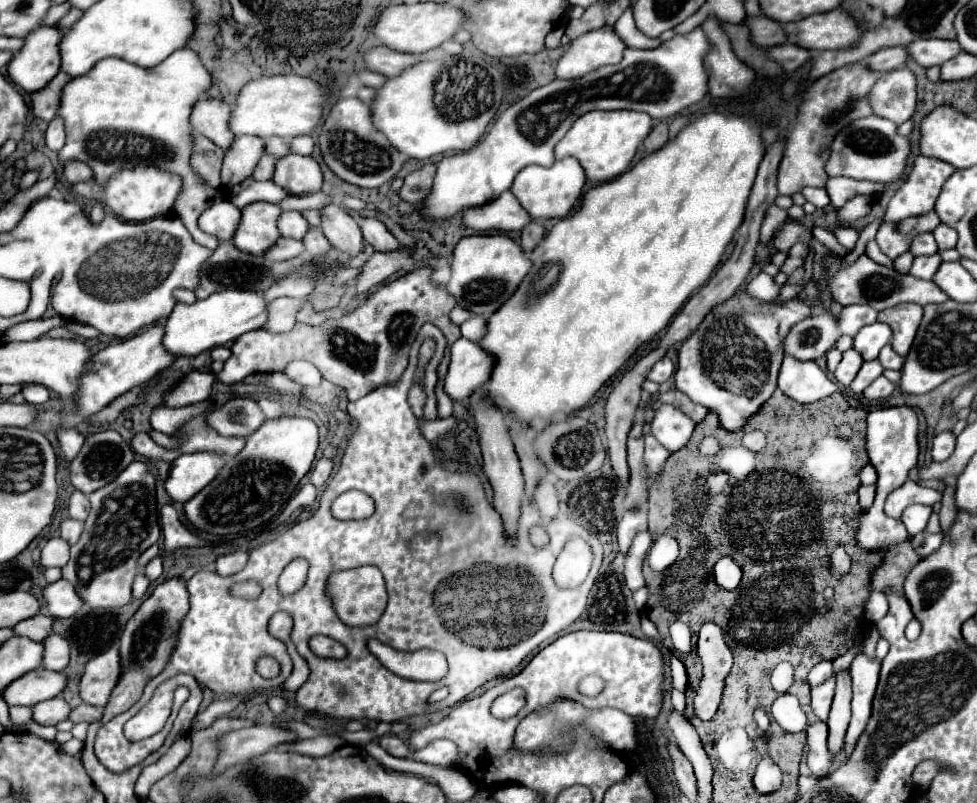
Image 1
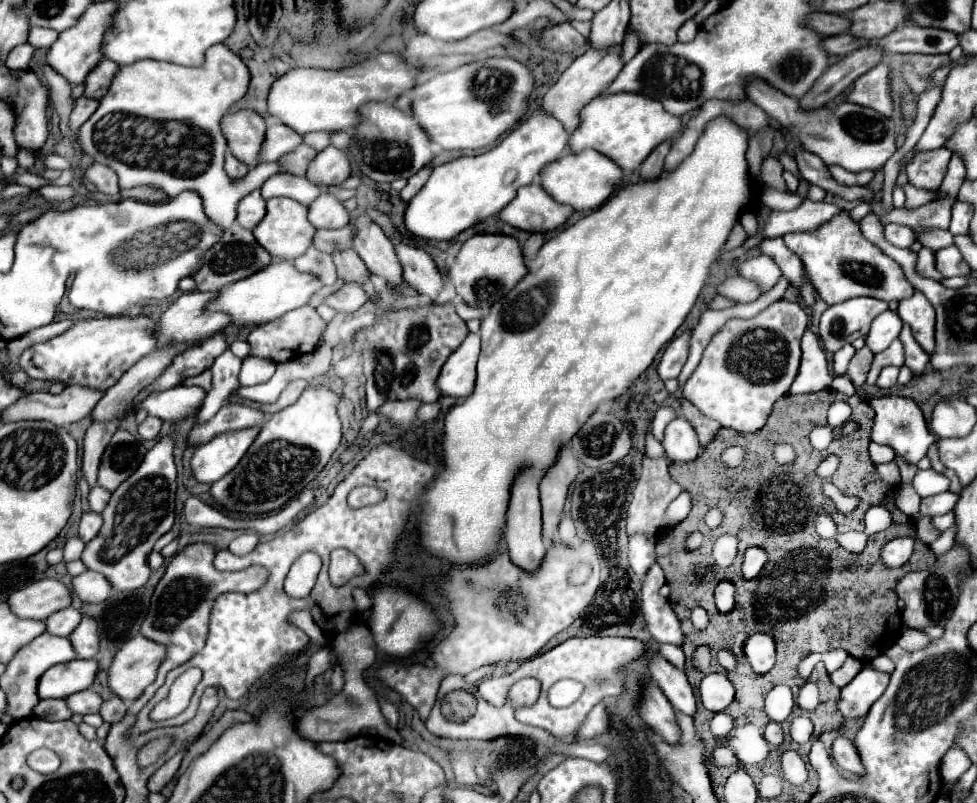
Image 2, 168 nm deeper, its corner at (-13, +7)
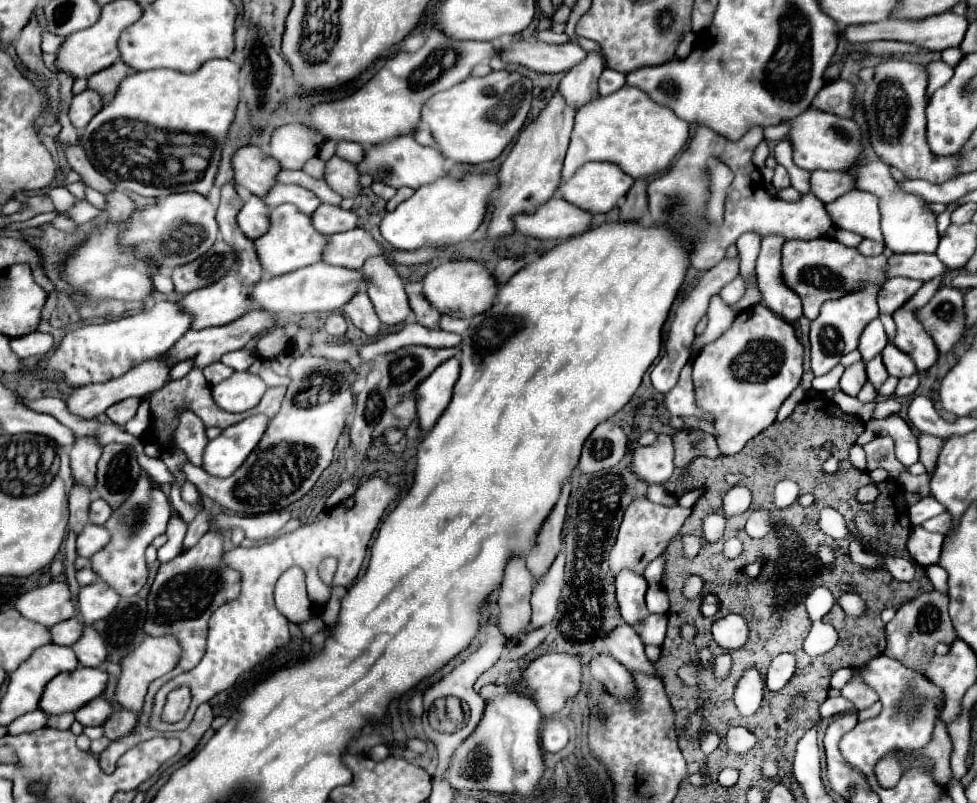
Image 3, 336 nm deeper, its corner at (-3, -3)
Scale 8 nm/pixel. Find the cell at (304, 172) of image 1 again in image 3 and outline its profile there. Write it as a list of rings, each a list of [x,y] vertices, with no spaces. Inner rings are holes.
[[[337,156],[327,160],[323,180],[327,182],[327,186],[331,190],[341,194],[343,198],[355,198],[361,192],[359,174],[357,174],[355,164],[347,162],[343,158],[337,158]]]

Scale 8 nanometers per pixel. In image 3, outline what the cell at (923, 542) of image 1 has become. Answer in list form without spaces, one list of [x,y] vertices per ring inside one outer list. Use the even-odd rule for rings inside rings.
[[[939,514],[937,518],[931,518],[931,520],[927,520],[925,524],[923,524],[923,528],[925,530],[929,530],[929,532],[939,532],[939,534],[947,534],[949,532],[949,526],[953,524],[953,518],[951,518],[951,514]]]

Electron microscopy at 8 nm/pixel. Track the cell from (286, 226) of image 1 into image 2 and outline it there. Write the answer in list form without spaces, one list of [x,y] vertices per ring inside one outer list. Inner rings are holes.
[[[321,194],[309,206],[309,222],[315,228],[343,228],[351,222],[351,212],[331,194]]]

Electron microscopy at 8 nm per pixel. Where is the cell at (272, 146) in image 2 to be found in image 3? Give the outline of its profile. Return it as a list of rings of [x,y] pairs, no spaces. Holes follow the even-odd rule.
[[[287,124],[273,132],[269,142],[271,156],[281,164],[285,170],[301,170],[303,164],[317,156],[323,138],[313,134],[303,124]]]

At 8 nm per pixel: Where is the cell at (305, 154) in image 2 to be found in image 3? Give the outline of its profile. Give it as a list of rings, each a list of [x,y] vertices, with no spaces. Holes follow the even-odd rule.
[[[313,156],[313,158],[303,166],[303,170],[305,170],[309,176],[313,176],[313,178],[321,178],[321,176],[323,176],[323,166],[325,166],[325,162],[323,162],[321,158]]]

